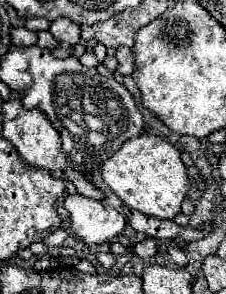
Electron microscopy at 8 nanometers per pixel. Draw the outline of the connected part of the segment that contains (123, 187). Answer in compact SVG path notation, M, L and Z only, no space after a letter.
M141 134L139 138L123 142L123 146L101 166L101 174L125 206L159 220L175 220L177 214L181 214L181 204L191 188L187 166L183 164L179 150L153 134Z

